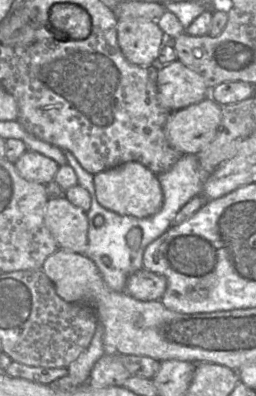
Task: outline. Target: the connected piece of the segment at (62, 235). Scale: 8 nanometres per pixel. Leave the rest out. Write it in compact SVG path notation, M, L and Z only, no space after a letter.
M64 196L49 199L44 222L59 249L85 254L88 246L87 212L73 205Z

